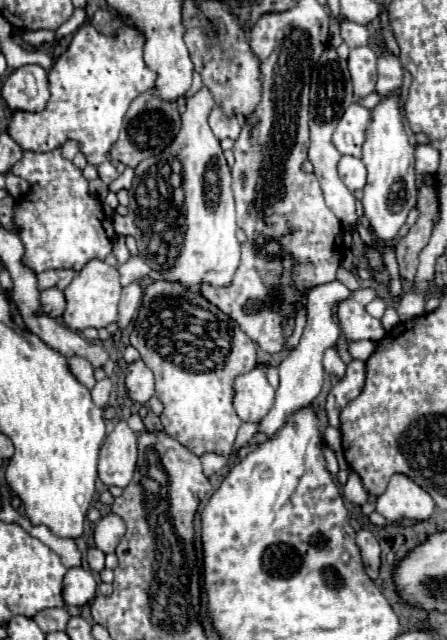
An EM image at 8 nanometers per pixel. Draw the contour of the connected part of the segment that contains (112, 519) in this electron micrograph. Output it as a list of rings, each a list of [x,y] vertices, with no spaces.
[[[118,515],[102,517],[96,523],[96,535],[94,535],[96,537],[96,547],[104,553],[114,553],[120,539],[124,537],[124,533],[126,533],[126,525]]]

